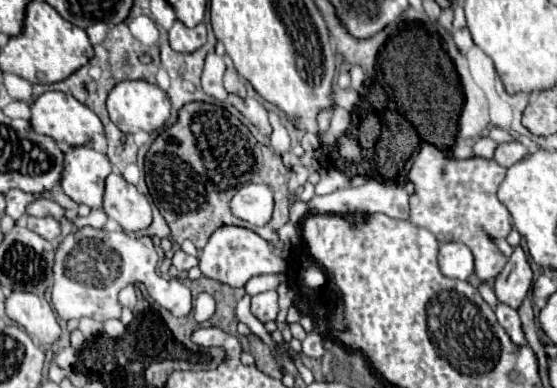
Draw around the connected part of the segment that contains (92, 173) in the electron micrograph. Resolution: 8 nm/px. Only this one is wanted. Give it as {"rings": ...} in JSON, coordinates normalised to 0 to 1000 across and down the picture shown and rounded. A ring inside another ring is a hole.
{"rings":[[[165,374],[126,379],[115,394],[111,425],[111,492],[136,523],[158,534],[183,528],[187,466],[201,446],[201,420],[187,394],[165,384]]]}

